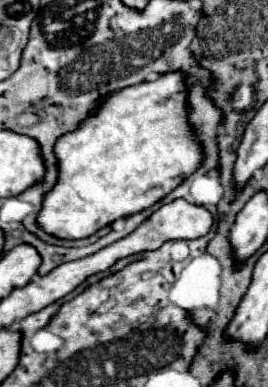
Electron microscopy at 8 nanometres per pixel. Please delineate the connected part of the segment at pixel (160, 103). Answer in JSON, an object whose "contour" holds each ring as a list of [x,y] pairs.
{"contour":[[[182,72],[108,92],[88,120],[54,144],[58,180],[42,198],[36,224],[60,240],[92,236],[118,218],[142,212],[174,190],[202,164],[202,152],[186,120]]]}

